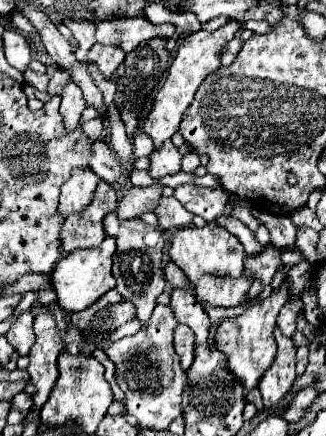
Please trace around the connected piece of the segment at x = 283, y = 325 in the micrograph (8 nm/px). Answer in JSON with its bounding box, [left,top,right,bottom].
[277,301,303,337]

